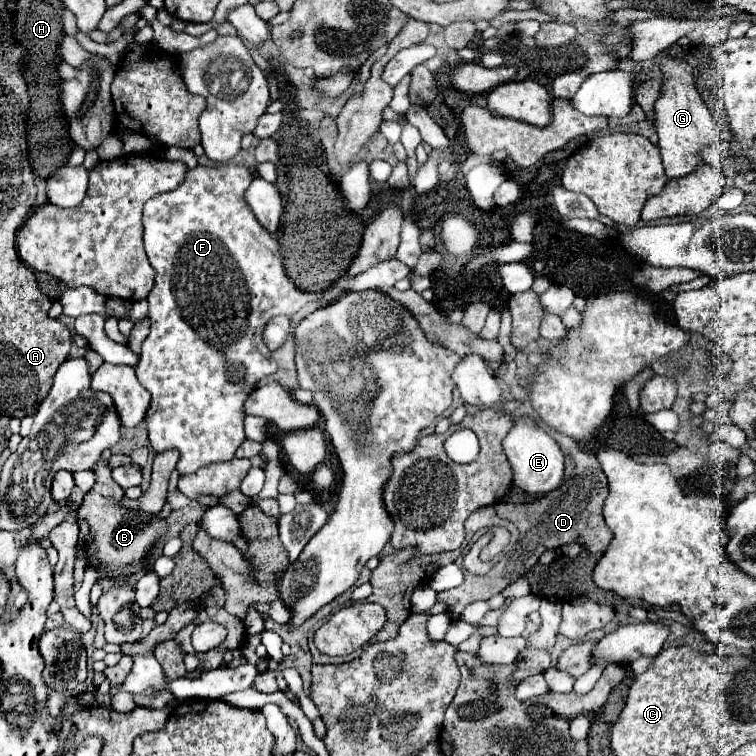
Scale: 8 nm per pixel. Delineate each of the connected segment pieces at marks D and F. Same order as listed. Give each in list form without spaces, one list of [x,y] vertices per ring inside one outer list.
[[[596,467],[596,469],[584,469],[582,473],[578,473],[570,479],[564,479],[560,489],[556,489],[536,501],[520,503],[520,505],[498,503],[496,505],[498,517],[512,521],[520,529],[520,539],[514,545],[514,549],[510,553],[506,553],[486,575],[472,575],[472,573],[464,571],[466,577],[460,587],[438,593],[438,601],[448,603],[448,613],[452,617],[452,621],[456,621],[460,617],[460,613],[464,611],[466,605],[470,605],[474,601],[490,599],[492,595],[496,595],[504,587],[508,587],[512,581],[522,577],[546,549],[558,549],[566,543],[580,543],[580,545],[586,545],[592,553],[604,553],[613,538],[612,531],[606,527],[606,523],[602,519],[602,505],[604,505],[606,495],[608,495],[606,475],[600,467]]]
[[[228,163],[228,165],[220,165],[220,167],[194,167],[188,169],[186,179],[182,181],[182,185],[170,193],[160,193],[156,197],[152,197],[150,201],[146,201],[144,205],[144,245],[146,245],[146,253],[148,259],[156,271],[156,285],[148,295],[148,303],[150,303],[150,335],[144,339],[142,343],[142,353],[140,353],[140,363],[136,367],[136,375],[140,379],[140,383],[152,393],[152,401],[146,413],[146,427],[148,427],[148,439],[150,439],[150,447],[154,449],[154,453],[162,453],[162,451],[178,451],[180,453],[180,461],[176,465],[176,471],[180,475],[188,475],[188,473],[196,473],[200,467],[206,467],[208,463],[214,461],[226,461],[234,457],[234,451],[240,447],[240,443],[246,439],[244,435],[244,403],[250,397],[250,393],[258,387],[258,381],[272,375],[276,371],[276,363],[272,359],[272,353],[268,351],[268,347],[262,341],[262,329],[264,325],[276,317],[276,315],[286,315],[292,317],[294,313],[298,313],[302,307],[306,307],[308,303],[314,303],[318,299],[322,299],[324,292],[308,293],[298,289],[292,279],[286,275],[284,265],[282,265],[282,255],[280,255],[280,247],[278,241],[264,229],[260,227],[260,223],[254,219],[254,213],[246,207],[244,201],[244,191],[250,185],[252,175],[246,167],[238,165],[238,163]]]

